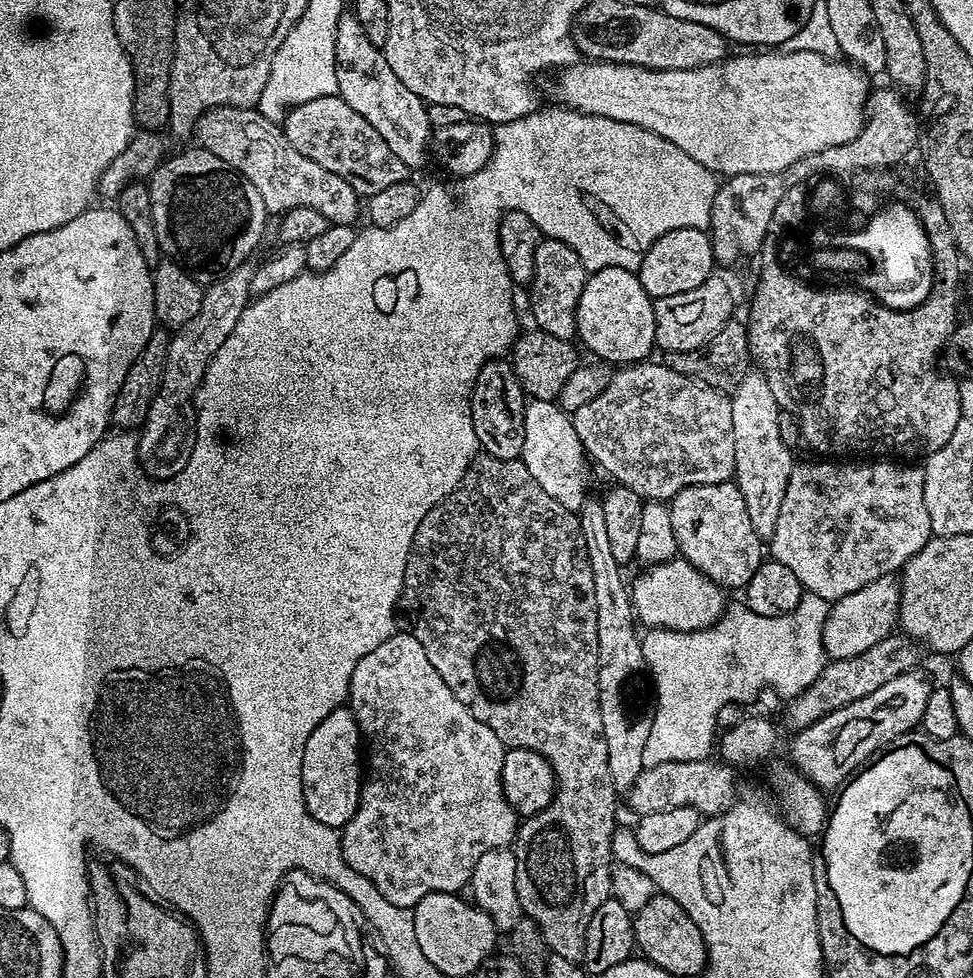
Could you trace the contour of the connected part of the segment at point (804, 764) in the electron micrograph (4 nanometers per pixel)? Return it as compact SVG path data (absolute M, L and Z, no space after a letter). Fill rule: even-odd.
M920 670L903 672L890 678L886 686L878 686L874 694L866 694L866 698L858 698L850 706L826 714L826 718L809 728L799 729L792 740L795 767L821 789L843 785L861 765L893 742L907 737L921 723L932 689L933 685L928 684Z

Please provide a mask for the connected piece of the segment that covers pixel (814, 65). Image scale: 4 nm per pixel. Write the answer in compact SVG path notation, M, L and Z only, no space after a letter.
M760 50L757 56L729 55L718 64L707 64L701 68L690 70L678 70L677 68L643 68L637 64L611 64L609 60L585 59L583 62L570 64L566 68L559 69L556 76L556 96L561 105L572 108L578 114L585 116L601 116L614 122L631 122L634 126L642 126L642 130L650 130L666 142L674 142L678 150L690 154L694 162L698 162L707 168L709 172L715 172L721 177L737 176L738 174L770 174L786 170L794 162L806 158L815 152L826 150L830 146L838 146L858 138L858 134L864 129L866 109L870 87L868 88L869 73L859 66L853 66L843 59L824 57L820 53L810 52L786 52L783 50Z

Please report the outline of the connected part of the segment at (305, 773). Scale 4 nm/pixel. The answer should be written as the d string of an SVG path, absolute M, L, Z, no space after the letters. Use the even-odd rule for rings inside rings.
M351 707L335 708L318 726L314 726L314 734L306 741L306 750L302 750L302 794L304 805L319 824L325 824L337 830L343 829L346 822L360 805L360 785L362 783L362 737Z

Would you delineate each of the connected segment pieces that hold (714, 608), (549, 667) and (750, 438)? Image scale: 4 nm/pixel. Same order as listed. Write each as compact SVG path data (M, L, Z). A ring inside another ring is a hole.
M673 558L664 564L651 565L636 581L631 581L630 591L637 621L641 625L649 624L647 627L652 630L667 628L677 632L697 632L699 628L710 628L724 615L726 607L725 589L715 584L710 578L706 578L693 564L683 558Z
M481 451L470 462L464 477L458 486L442 502L438 502L418 522L418 530L412 539L410 554L406 558L404 585L398 601L402 612L408 615L407 627L414 638L422 642L430 666L438 670L442 682L450 686L454 698L470 710L478 722L490 726L494 734L508 748L525 748L542 754L550 763L556 775L556 793L552 795L550 806L537 816L527 817L519 825L514 851L516 853L516 885L520 911L537 924L545 940L547 951L562 954L562 958L580 962L584 958L586 930L594 910L602 906L612 896L612 833L618 827L616 821L616 796L618 789L612 785L610 762L606 754L606 738L602 734L602 710L598 706L598 602L594 602L594 574L590 570L590 558L586 542L582 538L580 517L577 513L566 510L562 502L554 502L538 482L534 482L530 470L526 470L523 460L503 460L494 458L489 452Z
M749 371L730 396L734 418L734 482L740 487L746 502L746 514L750 514L750 526L761 538L770 538L774 526L778 526L778 510L782 510L782 498L786 495L786 482L794 467L793 449L782 442L778 418L782 409L772 394L766 378L759 371Z

